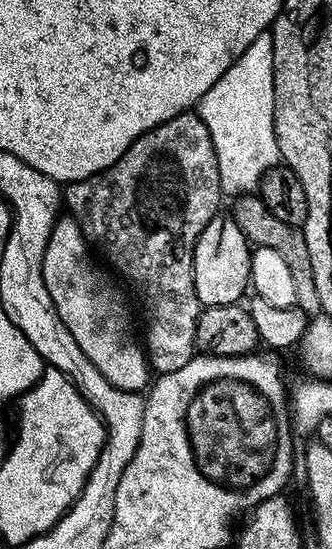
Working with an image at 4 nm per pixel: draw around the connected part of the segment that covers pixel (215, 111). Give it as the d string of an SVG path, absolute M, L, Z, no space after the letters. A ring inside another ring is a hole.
M264 30L248 46L243 56L204 93L197 105L197 113L207 126L215 153L215 172L220 190L238 198L252 193L268 170L280 163L277 137L274 132L274 38L272 31Z

